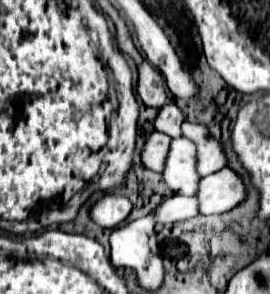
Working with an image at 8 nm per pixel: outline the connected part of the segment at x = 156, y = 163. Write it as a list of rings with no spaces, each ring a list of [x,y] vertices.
[[[151,132],[145,138],[145,144],[141,148],[141,164],[147,170],[153,172],[161,172],[163,170],[163,158],[167,156],[167,148],[169,148],[171,138],[167,134],[161,132]]]

